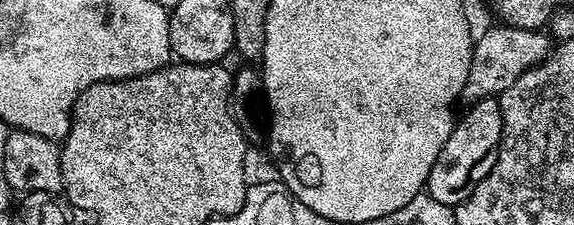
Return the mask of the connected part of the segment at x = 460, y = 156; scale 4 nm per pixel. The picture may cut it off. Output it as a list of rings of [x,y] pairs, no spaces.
[[[496,98],[481,99],[478,103],[464,108],[465,116],[458,118],[453,124],[451,137],[447,137],[447,145],[435,157],[435,165],[431,165],[431,173],[427,180],[428,198],[439,201],[443,205],[456,209],[491,173],[491,165],[497,160],[497,146],[503,133],[503,117],[501,104]]]

